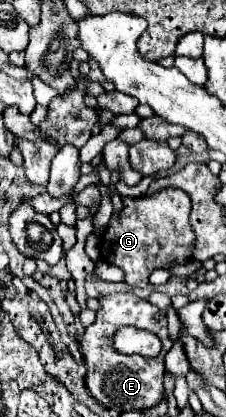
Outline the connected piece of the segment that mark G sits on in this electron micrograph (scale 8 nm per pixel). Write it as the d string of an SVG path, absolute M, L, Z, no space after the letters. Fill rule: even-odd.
M162 189L150 197L123 197L122 201L125 207L120 213L112 214L100 238L100 254L107 263L124 271L124 283L146 287L154 269L167 270L174 263L184 265L192 258L196 236L190 225L191 200L184 191ZM162 219L166 221L162 223Z

